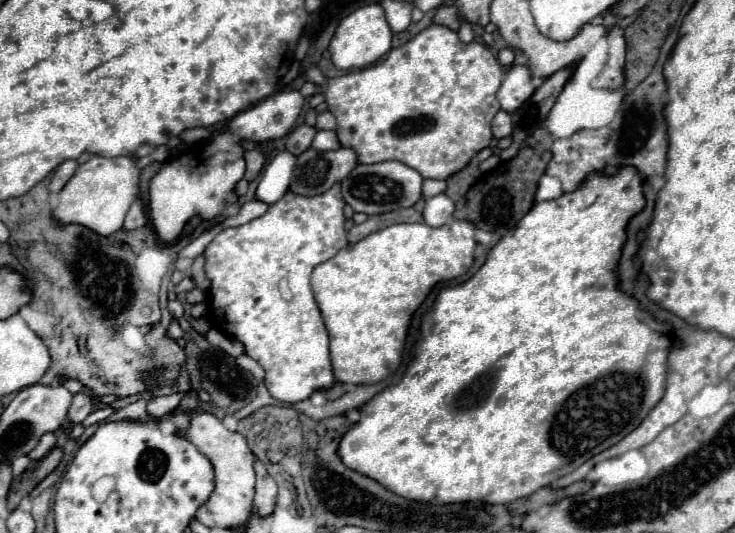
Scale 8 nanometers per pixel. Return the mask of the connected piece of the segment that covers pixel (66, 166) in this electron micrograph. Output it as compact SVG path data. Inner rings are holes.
M64 161L64 163L52 173L52 181L50 181L48 189L50 189L52 193L58 193L58 191L68 183L68 179L74 175L76 167L78 167L76 161Z

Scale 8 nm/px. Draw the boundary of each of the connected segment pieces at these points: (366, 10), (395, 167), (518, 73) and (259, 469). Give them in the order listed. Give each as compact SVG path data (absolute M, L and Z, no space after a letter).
M376 3L376 5L364 5L352 11L350 15L346 15L338 23L336 33L328 45L328 51L334 67L348 71L348 69L362 69L366 65L376 63L390 51L390 47L392 47L392 31L384 17L384 9Z
M384 161L374 165L358 165L344 181L342 195L354 211L362 211L366 215L378 215L386 211L394 211L400 207L412 207L422 197L422 175L412 167L400 161Z
M512 65L506 75L504 81L498 89L498 101L500 107L508 113L516 111L530 95L534 93L532 87L532 73L526 65Z
M256 459L254 463L256 471L256 495L254 495L254 509L258 515L270 515L276 505L276 481L268 475L264 463Z

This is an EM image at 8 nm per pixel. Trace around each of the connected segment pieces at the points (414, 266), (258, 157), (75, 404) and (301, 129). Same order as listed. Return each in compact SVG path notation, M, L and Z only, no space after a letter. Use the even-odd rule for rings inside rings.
M452 221L442 227L428 227L426 223L398 223L362 241L340 249L332 259L320 263L312 271L312 291L320 307L322 319L330 335L332 371L340 383L376 383L388 377L402 363L406 331L412 313L422 305L430 289L440 281L450 281L464 275L474 263L474 227L470 221Z
M258 143L256 149L252 149L252 151L244 151L244 161L246 161L246 173L244 173L244 179L246 179L246 181L254 181L254 179L258 177L258 173L262 171L264 161L266 161L266 157L264 157L264 145Z
M84 385L82 391L78 395L74 395L74 401L72 401L72 407L68 413L68 423L82 423L94 407L94 397L96 397L94 391Z
M298 125L296 129L292 129L288 133L288 137L286 137L286 149L290 153L294 153L294 155L300 155L300 153L304 153L310 147L314 135L316 135L316 127Z

